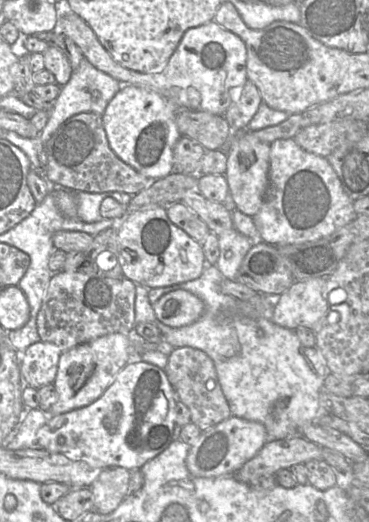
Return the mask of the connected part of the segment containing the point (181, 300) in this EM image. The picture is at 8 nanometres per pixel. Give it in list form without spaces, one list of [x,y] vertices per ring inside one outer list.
[[[182,289],[164,294],[152,306],[156,317],[163,324],[173,328],[191,325],[205,312],[204,302]]]

